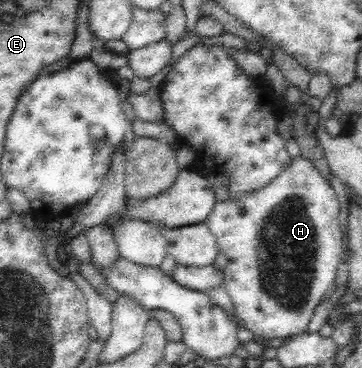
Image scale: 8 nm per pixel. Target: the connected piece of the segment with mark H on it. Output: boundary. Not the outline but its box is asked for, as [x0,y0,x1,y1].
[205,156,342,339]

